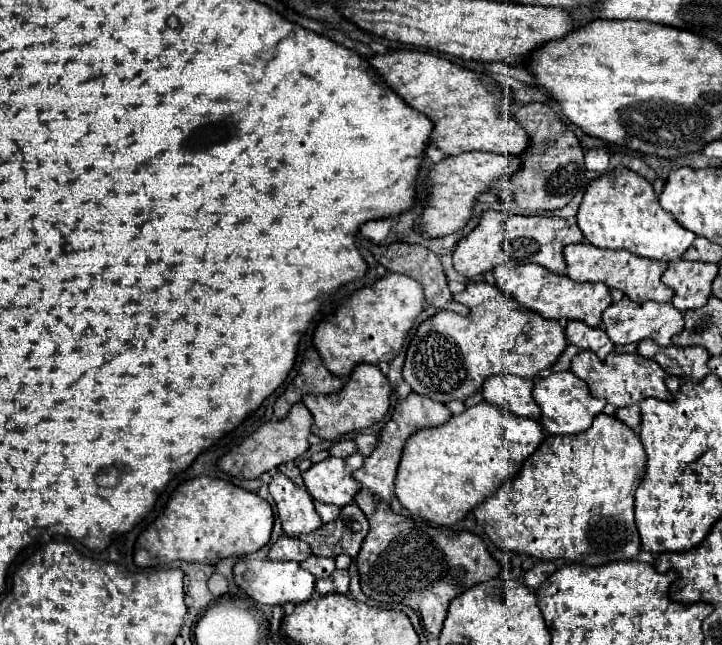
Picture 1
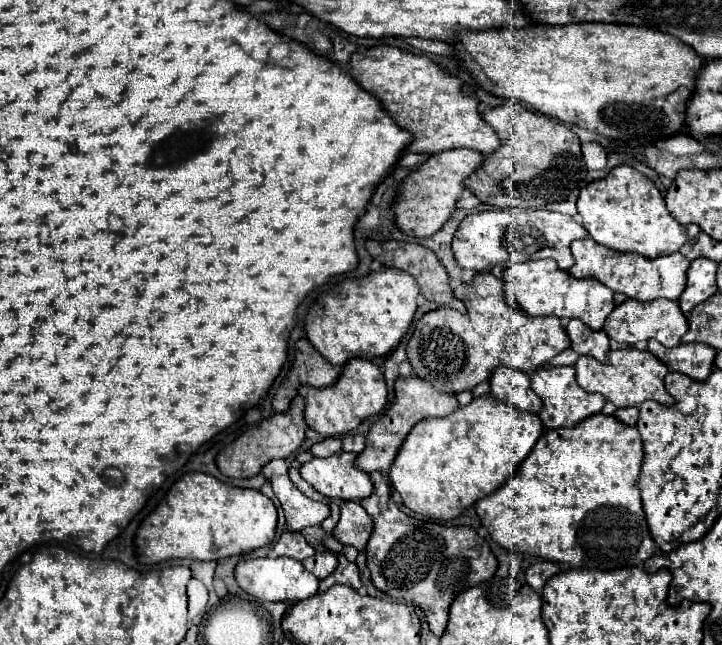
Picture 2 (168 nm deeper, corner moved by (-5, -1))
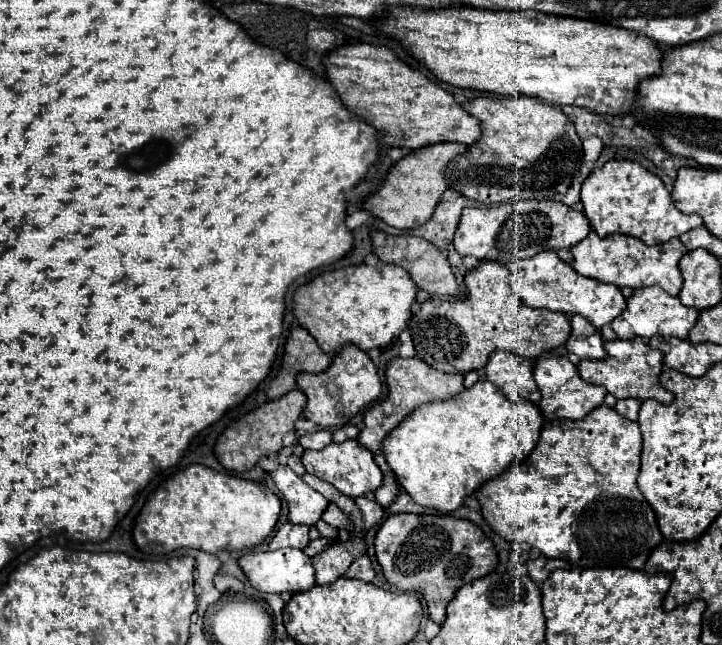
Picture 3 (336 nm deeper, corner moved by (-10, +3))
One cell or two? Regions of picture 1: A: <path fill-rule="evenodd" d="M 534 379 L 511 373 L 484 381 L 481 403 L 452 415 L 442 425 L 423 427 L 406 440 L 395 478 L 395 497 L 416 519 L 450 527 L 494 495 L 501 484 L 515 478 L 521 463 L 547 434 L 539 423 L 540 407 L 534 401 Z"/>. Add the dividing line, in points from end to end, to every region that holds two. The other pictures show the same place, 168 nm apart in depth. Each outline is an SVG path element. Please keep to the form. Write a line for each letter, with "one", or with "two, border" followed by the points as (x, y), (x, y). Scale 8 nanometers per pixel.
A: two, border (483, 401), (492, 402), (501, 409), (520, 416), (538, 420)

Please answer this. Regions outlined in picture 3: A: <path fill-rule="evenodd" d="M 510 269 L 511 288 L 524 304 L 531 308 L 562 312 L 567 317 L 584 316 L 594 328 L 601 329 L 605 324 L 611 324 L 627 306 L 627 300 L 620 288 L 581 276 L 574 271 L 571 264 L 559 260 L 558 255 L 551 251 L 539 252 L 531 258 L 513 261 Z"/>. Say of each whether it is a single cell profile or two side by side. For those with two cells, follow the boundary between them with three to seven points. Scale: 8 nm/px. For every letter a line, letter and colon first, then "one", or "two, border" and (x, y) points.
A: one

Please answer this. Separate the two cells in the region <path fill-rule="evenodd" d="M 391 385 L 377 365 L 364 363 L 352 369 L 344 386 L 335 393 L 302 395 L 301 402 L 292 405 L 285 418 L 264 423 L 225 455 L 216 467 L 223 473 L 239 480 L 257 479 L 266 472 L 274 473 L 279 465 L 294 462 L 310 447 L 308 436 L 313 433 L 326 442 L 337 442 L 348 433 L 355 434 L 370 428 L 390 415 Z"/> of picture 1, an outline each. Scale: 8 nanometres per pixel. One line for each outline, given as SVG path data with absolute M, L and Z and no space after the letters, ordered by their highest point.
M364 363L352 369L340 391L324 395L307 393L302 395L301 402L313 417L311 433L321 440L333 443L348 433L355 434L370 428L390 415L388 411L391 409L391 391L390 382L377 365Z
M295 403L285 418L273 419L264 423L249 437L236 444L225 455L222 455L216 467L223 473L227 473L233 478L237 477L239 480L254 480L263 473L274 473L279 465L294 462L308 451L310 447L308 436L311 435L312 424L312 414L304 406L304 403Z

